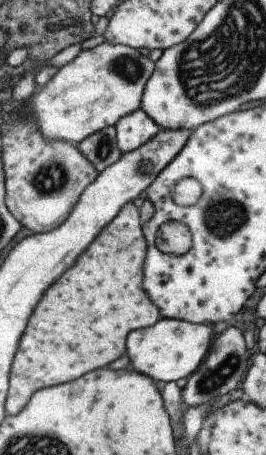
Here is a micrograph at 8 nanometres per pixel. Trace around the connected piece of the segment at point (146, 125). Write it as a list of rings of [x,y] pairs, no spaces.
[[[139,108],[123,116],[113,125],[115,128],[116,144],[122,155],[148,142],[160,129]]]

